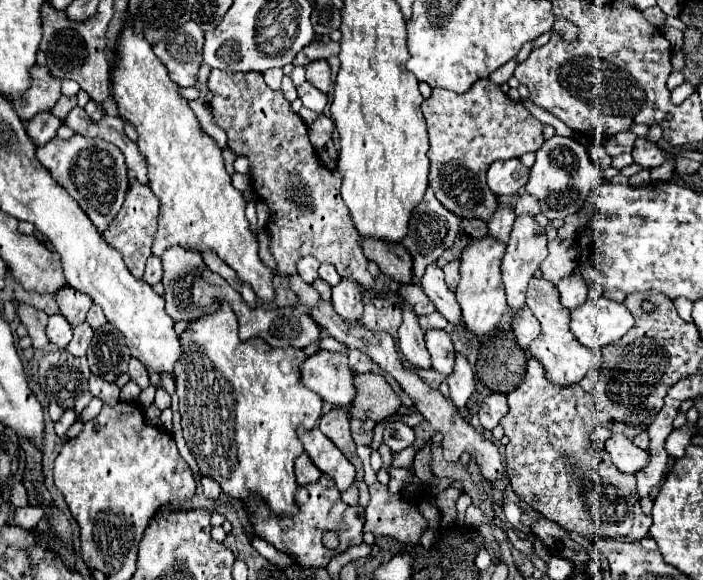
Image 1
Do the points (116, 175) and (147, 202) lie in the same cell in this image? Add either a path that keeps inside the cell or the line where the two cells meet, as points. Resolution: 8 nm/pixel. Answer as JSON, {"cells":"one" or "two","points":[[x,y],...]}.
{"cells":"two","points":[[102,235],[120,211],[131,178]]}

